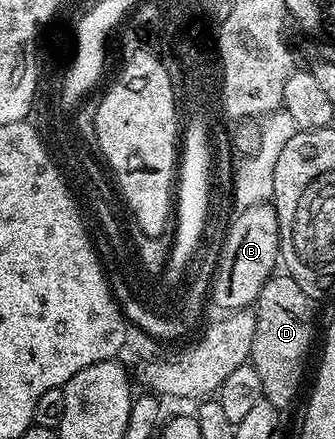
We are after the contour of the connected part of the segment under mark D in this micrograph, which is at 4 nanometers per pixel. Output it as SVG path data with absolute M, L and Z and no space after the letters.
M286 272L276 273L261 288L253 303L255 335L251 349L250 365L261 376L261 388L266 401L283 412L299 394L303 382L303 361L311 350L311 337L315 334L313 299L301 292L301 284Z

